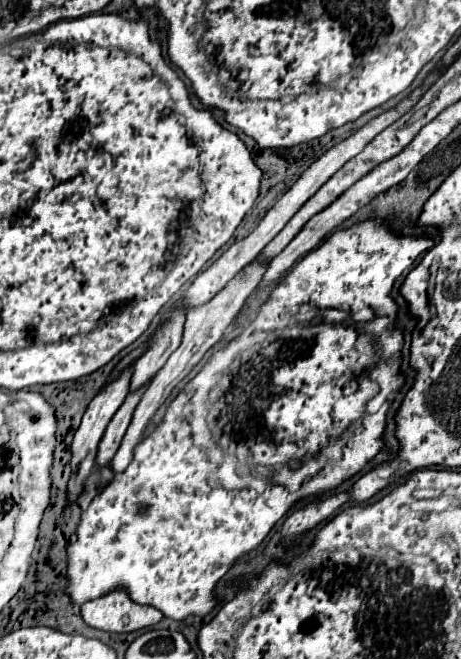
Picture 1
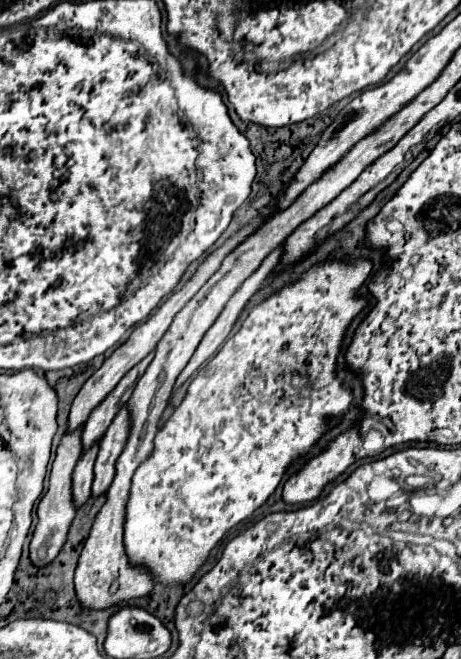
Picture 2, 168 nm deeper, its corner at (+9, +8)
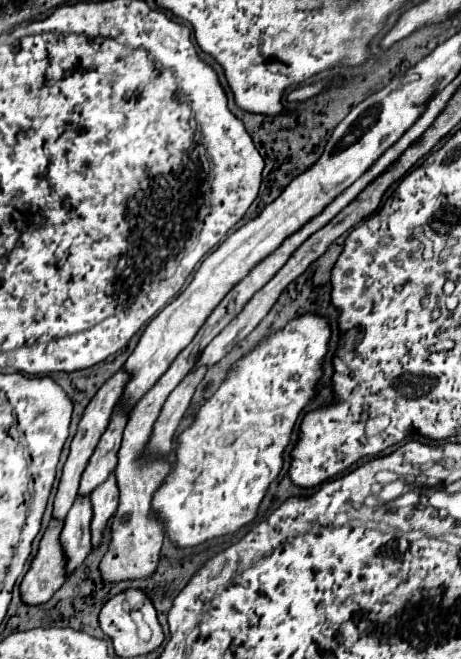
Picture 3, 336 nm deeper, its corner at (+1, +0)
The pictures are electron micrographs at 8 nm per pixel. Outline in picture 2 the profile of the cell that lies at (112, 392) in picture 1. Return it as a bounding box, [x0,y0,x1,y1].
[30,427,84,565]

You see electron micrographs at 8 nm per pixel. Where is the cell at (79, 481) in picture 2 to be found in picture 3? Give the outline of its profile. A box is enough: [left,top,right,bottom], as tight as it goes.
[60,497,92,577]

